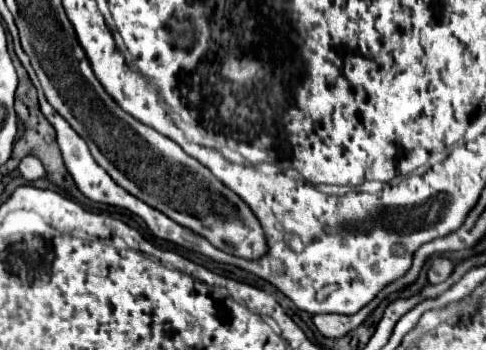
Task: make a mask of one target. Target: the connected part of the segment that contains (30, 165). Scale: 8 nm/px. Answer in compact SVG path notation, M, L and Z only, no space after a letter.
M23 158L19 164L19 172L27 182L35 182L39 178L45 178L45 168L39 162L39 158Z

